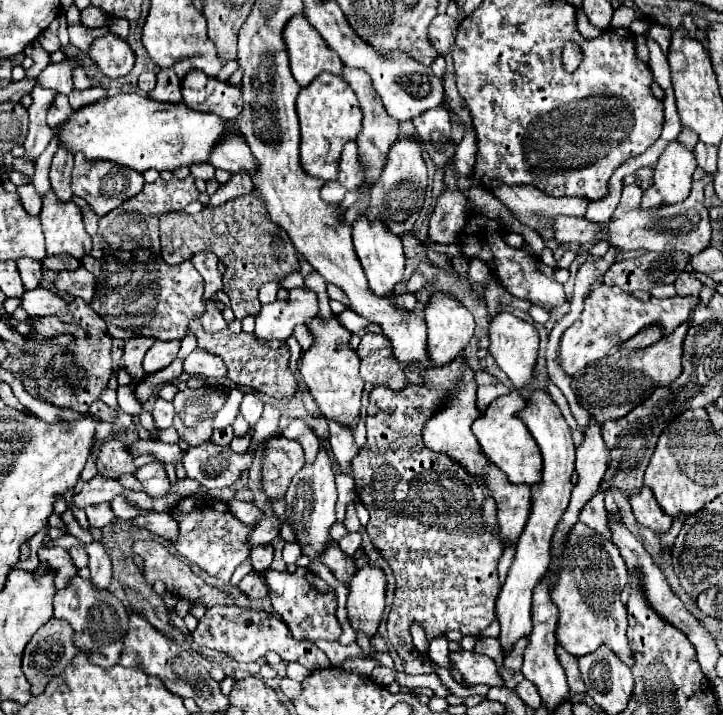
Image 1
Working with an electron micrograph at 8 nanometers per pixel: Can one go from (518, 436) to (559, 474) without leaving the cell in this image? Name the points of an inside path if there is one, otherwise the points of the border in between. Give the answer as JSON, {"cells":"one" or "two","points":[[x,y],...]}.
{"cells":"two","points":[[527,399],[526,407],[519,413],[519,417],[524,421],[528,430],[536,439],[543,456],[541,480],[539,483],[531,485]]}

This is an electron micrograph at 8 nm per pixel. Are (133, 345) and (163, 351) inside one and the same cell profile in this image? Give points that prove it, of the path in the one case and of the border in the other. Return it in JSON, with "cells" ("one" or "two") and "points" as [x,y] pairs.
{"cells":"two","points":[[145,374],[143,369],[143,359],[146,355],[146,352],[148,352],[148,350],[154,345],[154,342],[156,342],[156,339]]}

